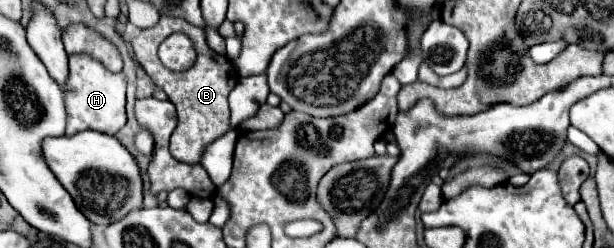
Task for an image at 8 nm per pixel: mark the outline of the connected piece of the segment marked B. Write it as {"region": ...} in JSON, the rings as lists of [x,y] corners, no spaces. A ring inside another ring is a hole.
{"region":[[[161,18],[157,22],[157,26],[147,28],[147,30],[137,28],[131,22],[117,22],[117,32],[121,34],[123,40],[131,38],[131,46],[133,46],[133,52],[137,54],[137,62],[151,76],[151,80],[161,90],[167,92],[169,100],[177,106],[179,124],[171,136],[171,154],[181,162],[199,164],[203,150],[230,130],[230,109],[227,104],[227,96],[239,79],[233,62],[227,56],[219,56],[209,48],[203,28],[197,28],[181,18]],[[173,32],[187,34],[189,38],[193,38],[193,44],[197,46],[197,62],[193,68],[189,68],[185,72],[173,72],[173,70],[165,68],[157,58],[159,44]]]}

